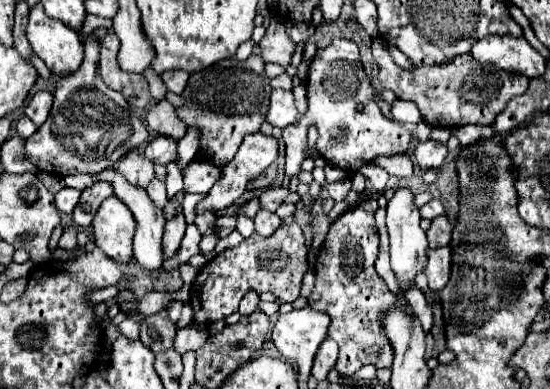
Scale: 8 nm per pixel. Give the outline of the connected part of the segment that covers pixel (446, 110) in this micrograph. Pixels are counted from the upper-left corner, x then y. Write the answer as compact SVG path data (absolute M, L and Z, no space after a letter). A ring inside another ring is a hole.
M373 38L373 58L379 66L379 84L385 90L395 92L401 100L411 100L419 106L421 116L431 126L455 128L463 124L479 124L491 126L499 112L503 112L513 96L525 94L529 86L529 78L521 74L509 74L505 70L493 70L491 66L481 66L473 62L471 54L461 54L453 62L423 66L415 70L399 68L389 50L387 42L381 38Z

